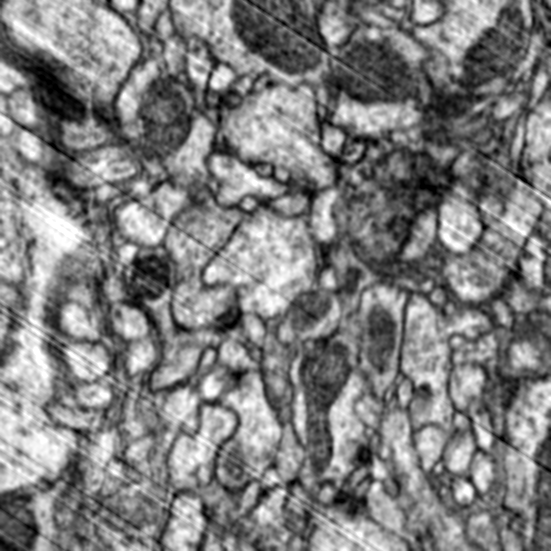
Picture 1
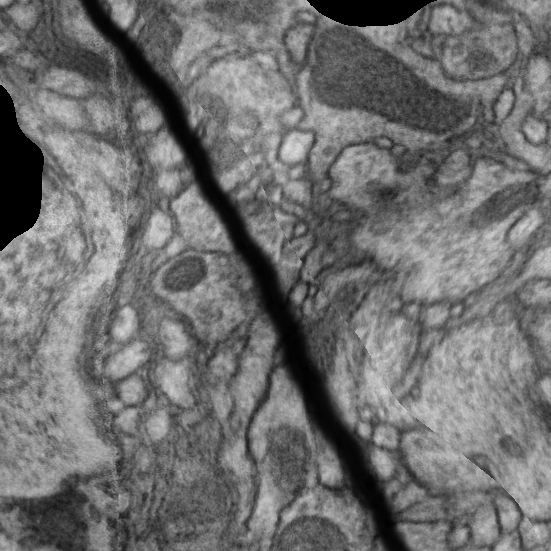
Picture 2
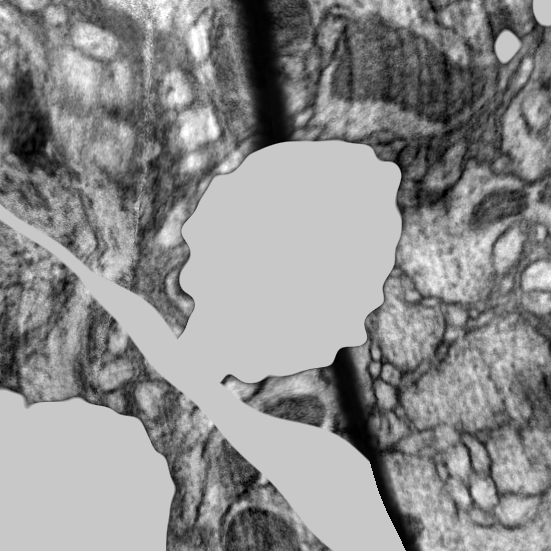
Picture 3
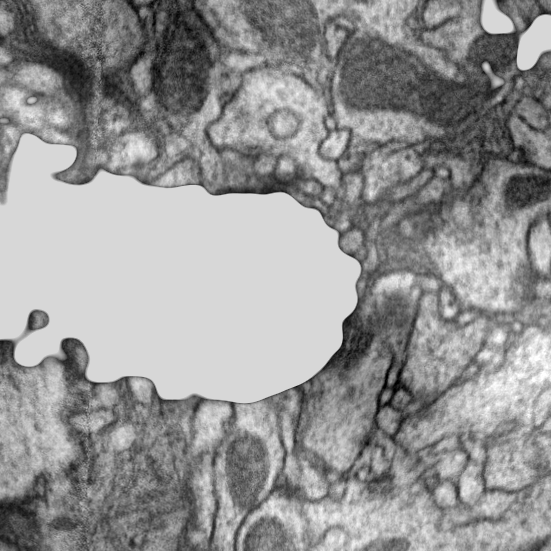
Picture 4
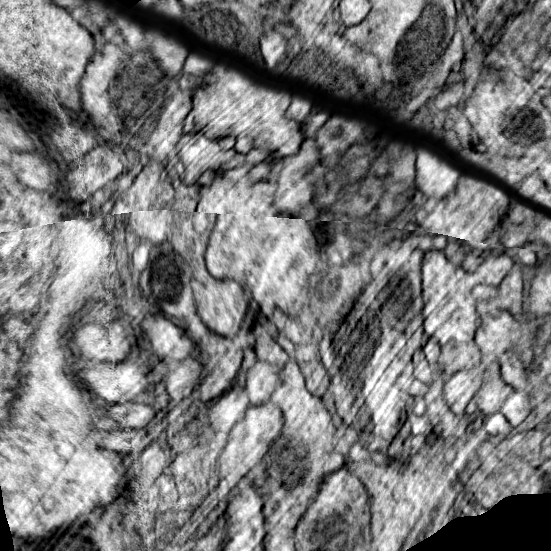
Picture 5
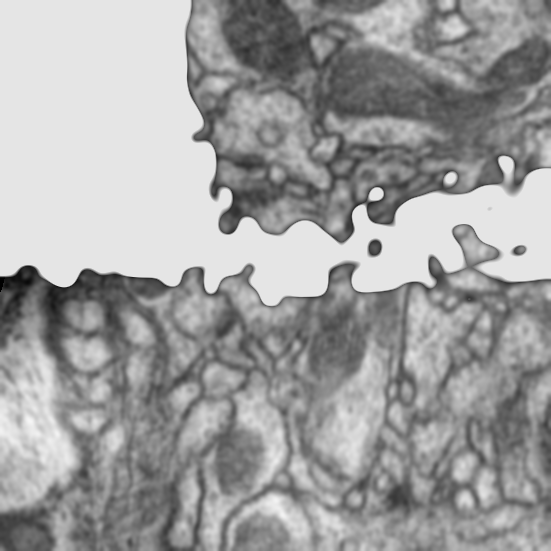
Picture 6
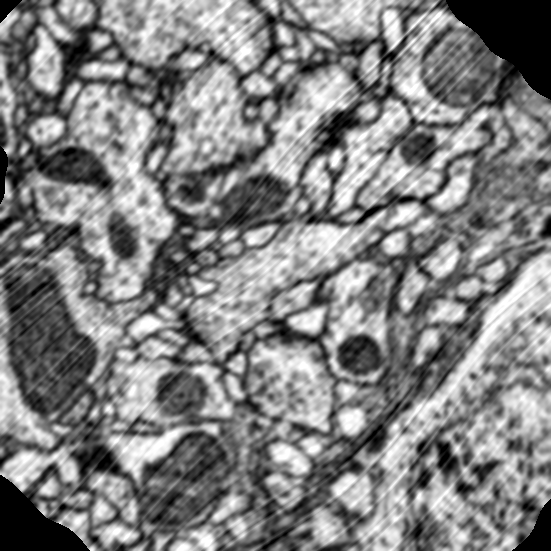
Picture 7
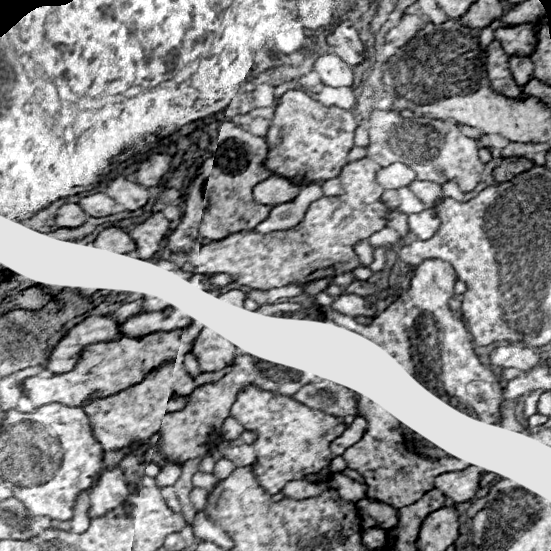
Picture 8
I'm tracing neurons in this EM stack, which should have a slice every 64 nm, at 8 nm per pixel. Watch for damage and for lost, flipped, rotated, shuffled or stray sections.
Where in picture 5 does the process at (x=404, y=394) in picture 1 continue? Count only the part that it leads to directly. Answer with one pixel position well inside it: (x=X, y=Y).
(x=432, y=352)

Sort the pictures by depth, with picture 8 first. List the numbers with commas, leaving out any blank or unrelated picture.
8, 7, 2, 3, 4, 6, 5, 1

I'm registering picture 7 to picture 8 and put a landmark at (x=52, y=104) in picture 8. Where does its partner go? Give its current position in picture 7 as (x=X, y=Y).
(x=536, y=362)

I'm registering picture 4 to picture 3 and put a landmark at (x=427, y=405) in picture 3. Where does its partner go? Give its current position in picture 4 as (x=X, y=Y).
(x=434, y=424)

